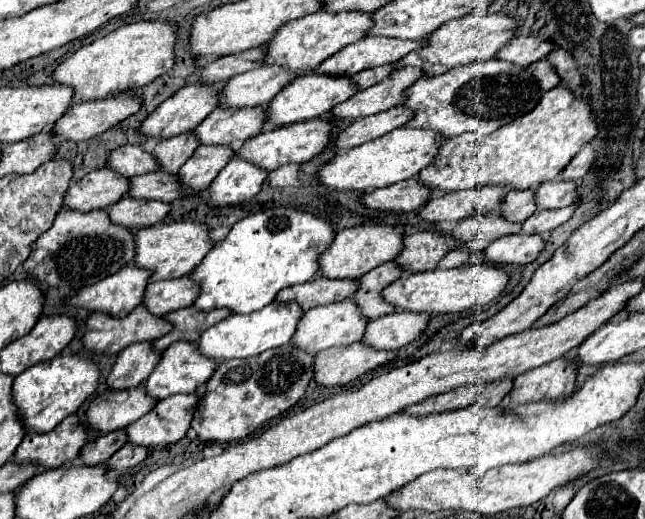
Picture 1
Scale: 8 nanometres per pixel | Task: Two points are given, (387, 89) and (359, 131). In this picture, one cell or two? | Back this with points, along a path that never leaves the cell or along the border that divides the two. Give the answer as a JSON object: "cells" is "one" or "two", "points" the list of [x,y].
{"cells":"two","points":[[350,122],[365,118],[366,116],[379,114],[384,112],[384,110],[394,108],[394,106],[403,105]]}

